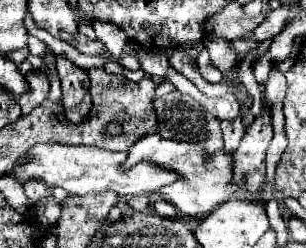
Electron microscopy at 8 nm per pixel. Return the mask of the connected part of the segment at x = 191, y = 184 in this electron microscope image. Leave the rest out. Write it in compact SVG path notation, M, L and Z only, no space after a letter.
M146 134L144 138L138 138L134 146L128 150L128 158L124 168L130 168L138 162L152 162L164 170L180 174L182 180L176 180L164 188L160 188L160 196L164 196L166 202L174 204L182 214L186 216L206 216L210 210L220 206L222 202L232 199L248 199L248 191L241 186L230 186L232 178L232 156L228 156L224 150L220 150L214 156L204 156L202 146L186 146L186 142L168 142L164 138L158 138L158 134Z

